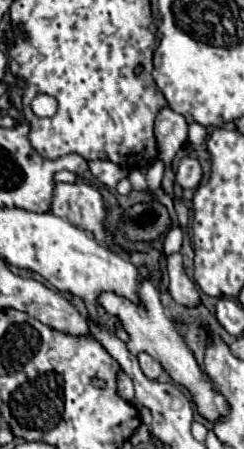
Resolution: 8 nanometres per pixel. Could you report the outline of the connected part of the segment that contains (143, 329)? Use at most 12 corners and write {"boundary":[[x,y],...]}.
{"boundary":[[157,287],[137,289],[141,305],[101,293],[105,313],[129,335],[133,355],[149,353],[187,387],[207,421],[227,403],[163,313]]}

